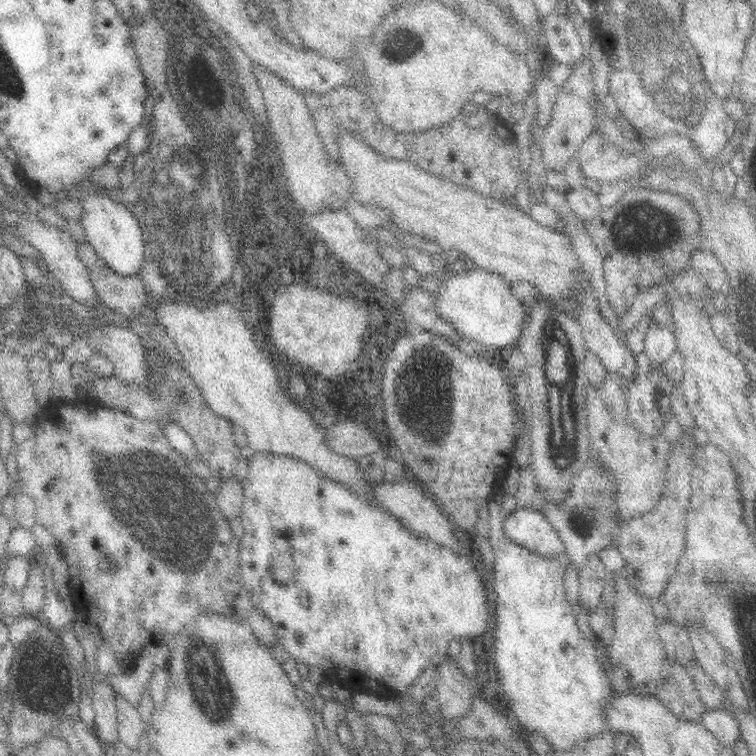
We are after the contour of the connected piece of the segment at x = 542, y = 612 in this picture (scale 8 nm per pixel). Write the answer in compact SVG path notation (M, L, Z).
M513 460L512 468L506 472L504 476L504 481L500 484L497 493L490 499L487 504L488 507L488 535L491 540L492 553L494 554L493 566L494 566L494 592L496 593L496 608L491 608L491 614L494 615L494 628L493 628L493 643L494 643L494 663L492 663L491 668L498 672L498 681L502 684L502 690L505 693L505 702L508 706L512 708L512 712L517 716L517 723L522 724L528 731L541 732L553 744L556 751L571 751L578 742L586 740L588 736L597 737L603 732L603 727L605 726L604 713L602 713L602 706L606 704L606 700L612 696L612 686L610 684L610 679L606 677L604 670L600 667L600 659L598 652L595 650L594 645L588 642L587 638L582 636L582 632L578 630L577 618L574 616L570 602L566 599L564 595L564 582L563 582L563 570L560 568L560 563L558 559L546 559L540 558L540 556L534 556L532 552L524 550L520 546L516 546L514 542L510 541L508 537L505 536L503 528L503 519L506 516L500 514L499 510L504 508L504 500L507 497L513 496L516 493L517 486L520 480L519 467L515 464Z

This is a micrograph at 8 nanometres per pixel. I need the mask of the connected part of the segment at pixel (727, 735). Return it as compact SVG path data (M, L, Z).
M718 708L706 710L701 719L701 726L710 732L724 747L731 747L738 740L739 726L730 712Z

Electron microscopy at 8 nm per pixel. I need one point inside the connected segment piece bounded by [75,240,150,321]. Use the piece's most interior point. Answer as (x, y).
(126, 294)

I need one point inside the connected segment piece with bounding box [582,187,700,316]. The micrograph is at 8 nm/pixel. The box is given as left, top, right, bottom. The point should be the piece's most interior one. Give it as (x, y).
(669, 227)

